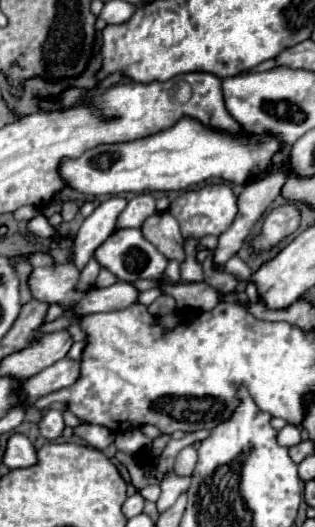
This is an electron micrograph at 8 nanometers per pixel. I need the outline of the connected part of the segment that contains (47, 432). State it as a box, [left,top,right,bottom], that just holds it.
[40,410,66,440]

